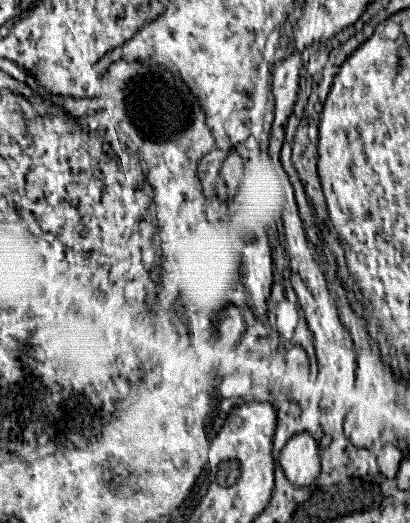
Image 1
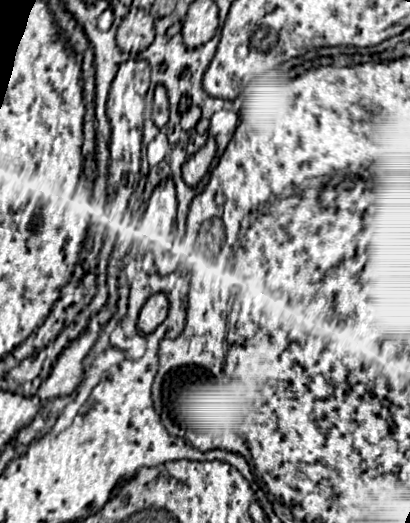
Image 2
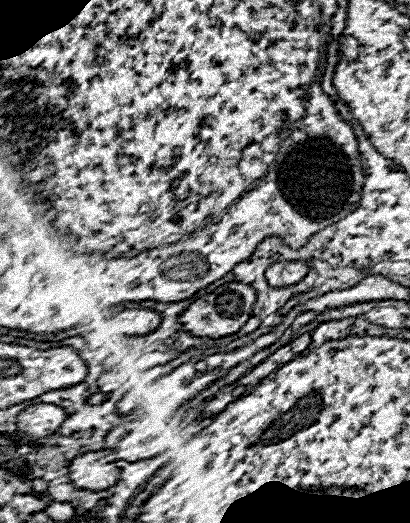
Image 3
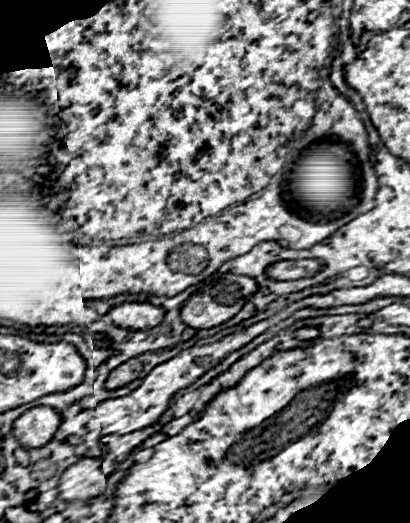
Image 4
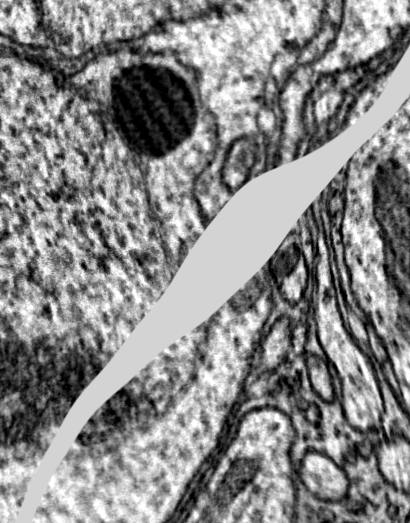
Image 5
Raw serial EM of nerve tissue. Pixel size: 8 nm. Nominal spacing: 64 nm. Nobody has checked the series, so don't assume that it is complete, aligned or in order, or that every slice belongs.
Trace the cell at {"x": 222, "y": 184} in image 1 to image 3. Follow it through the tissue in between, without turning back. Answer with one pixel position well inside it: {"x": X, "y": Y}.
{"x": 284, "y": 274}

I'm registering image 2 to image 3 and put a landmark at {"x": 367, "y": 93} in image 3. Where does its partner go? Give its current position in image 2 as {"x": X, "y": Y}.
{"x": 213, "y": 488}

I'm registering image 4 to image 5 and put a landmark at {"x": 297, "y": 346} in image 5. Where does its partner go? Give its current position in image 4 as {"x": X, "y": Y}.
{"x": 146, "y": 343}

